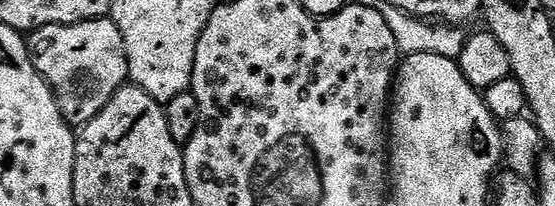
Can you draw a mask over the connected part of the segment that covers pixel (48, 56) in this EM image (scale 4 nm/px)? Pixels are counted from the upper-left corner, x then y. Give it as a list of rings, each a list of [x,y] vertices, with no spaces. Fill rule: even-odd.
[[[107,16],[68,26],[43,26],[30,35],[29,49],[37,72],[51,85],[61,116],[73,128],[93,120],[129,78],[123,37]]]

